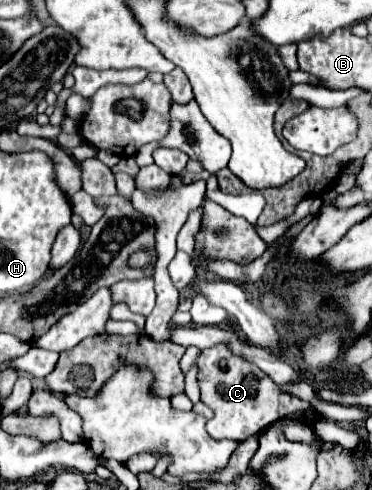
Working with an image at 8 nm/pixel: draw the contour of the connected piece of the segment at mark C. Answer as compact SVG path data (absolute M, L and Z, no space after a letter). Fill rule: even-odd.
M210 347L200 359L200 393L202 403L214 411L214 417L206 423L206 431L212 439L232 439L246 441L248 437L262 433L262 429L272 423L300 413L304 425L314 425L318 421L328 421L322 413L314 411L308 401L282 393L276 383L258 367L248 361L234 357L226 347Z

